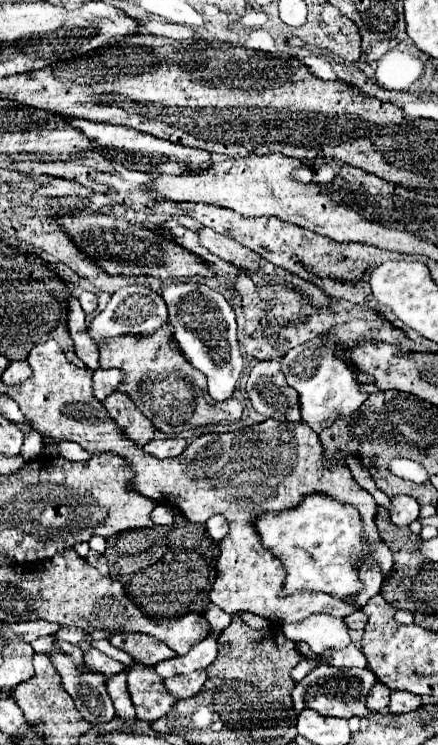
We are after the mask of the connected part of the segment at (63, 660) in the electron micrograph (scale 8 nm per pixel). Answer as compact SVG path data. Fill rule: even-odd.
M48 635L48 637L40 637L38 641L34 641L32 647L34 647L36 653L44 653L44 655L50 657L50 661L52 661L54 667L56 667L56 671L58 671L60 677L62 677L64 689L72 695L72 699L74 699L74 703L76 703L76 707L78 707L78 711L80 711L80 715L82 715L84 719L88 719L88 721L92 721L92 723L110 721L110 719L114 717L114 707L112 707L110 695L108 695L108 691L106 691L106 679L102 677L102 673L90 671L90 669L86 669L86 667L84 667L82 671L78 671L78 667L76 667L74 661L70 659L70 655L64 653L62 649L58 649L56 641L58 641L58 639L56 639L54 635Z

